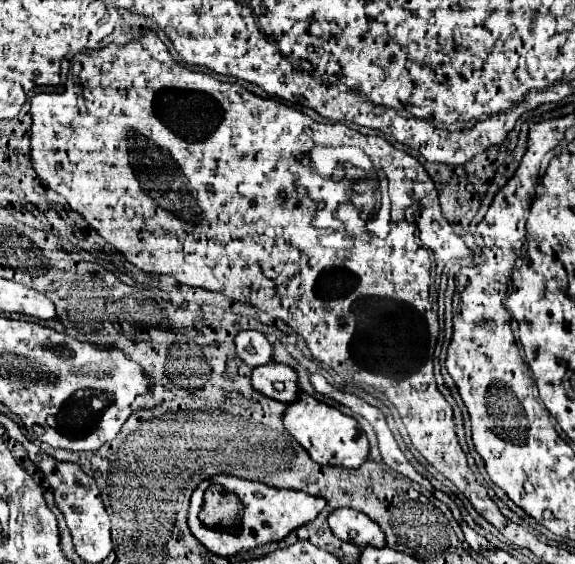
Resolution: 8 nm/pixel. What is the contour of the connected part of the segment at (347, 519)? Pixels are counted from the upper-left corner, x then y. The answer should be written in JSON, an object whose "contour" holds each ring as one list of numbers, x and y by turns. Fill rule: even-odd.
{"contour":[[335,509,329,515,329,527,341,541,355,543,359,547,385,547,383,529,365,513,355,509]]}

